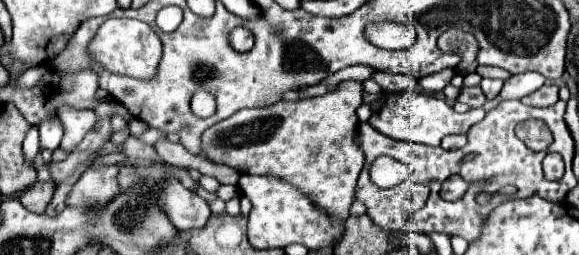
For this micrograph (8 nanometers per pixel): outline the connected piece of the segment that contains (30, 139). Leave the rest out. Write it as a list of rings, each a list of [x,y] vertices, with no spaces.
[[[30,126],[26,138],[24,138],[24,154],[26,154],[26,160],[32,162],[34,156],[38,154],[40,150],[40,140],[38,140],[38,126]]]

